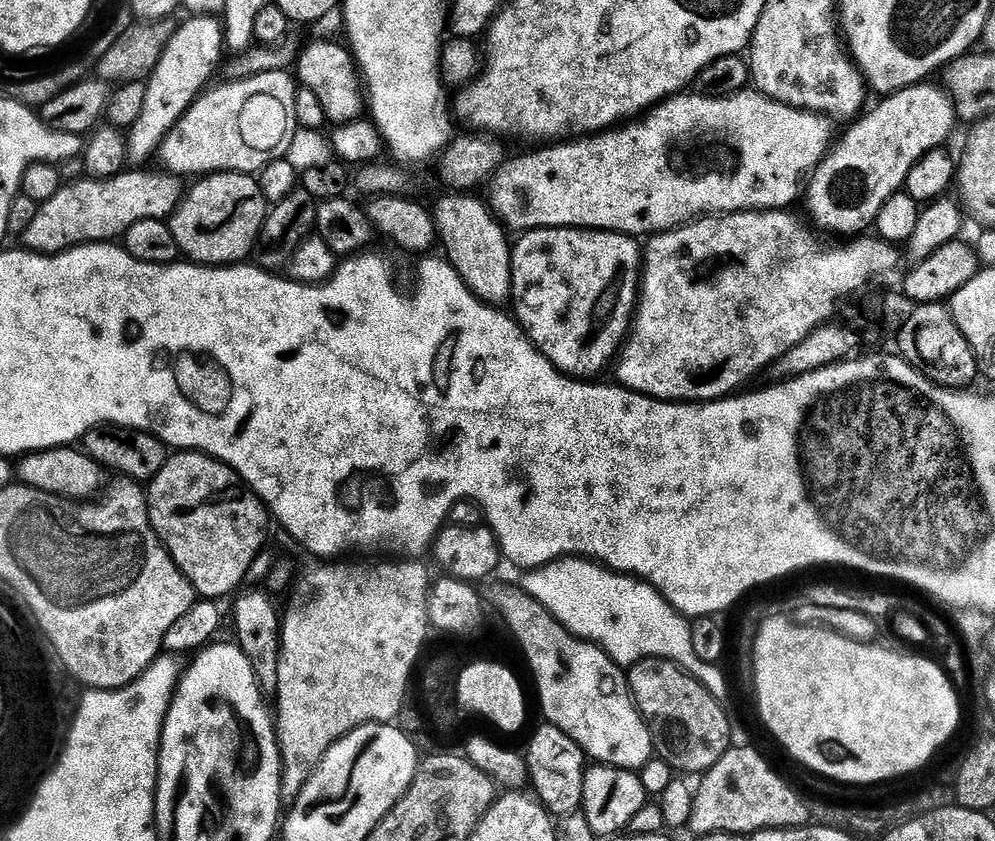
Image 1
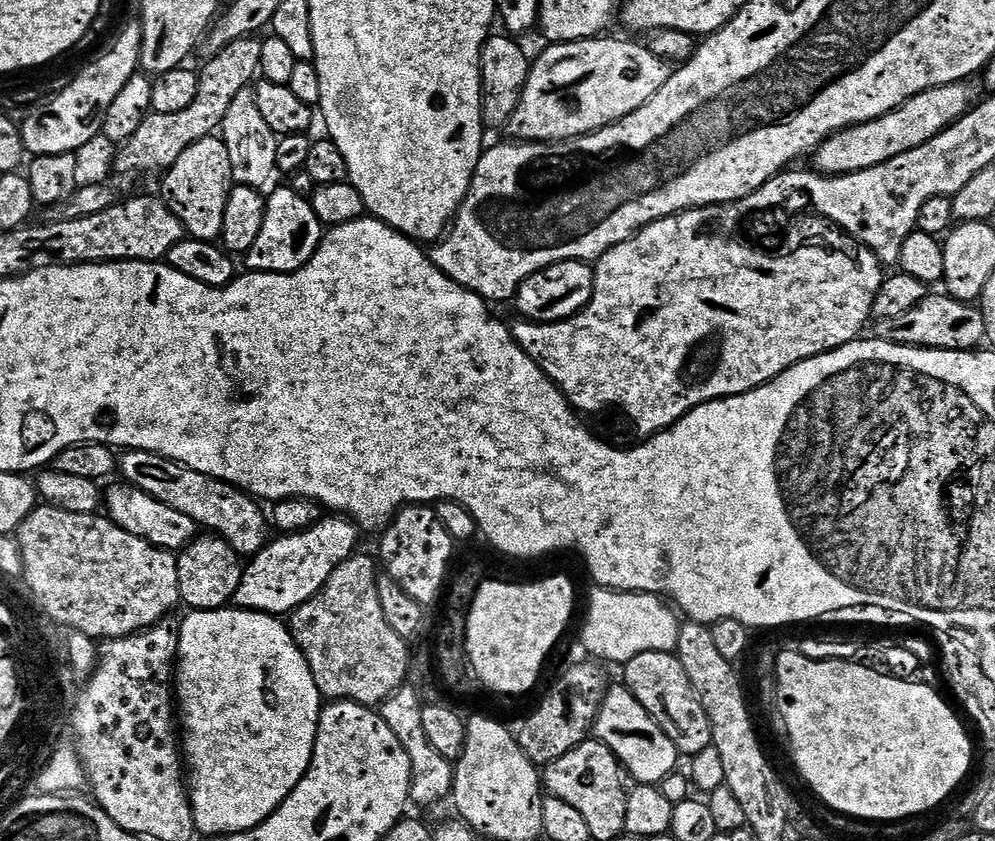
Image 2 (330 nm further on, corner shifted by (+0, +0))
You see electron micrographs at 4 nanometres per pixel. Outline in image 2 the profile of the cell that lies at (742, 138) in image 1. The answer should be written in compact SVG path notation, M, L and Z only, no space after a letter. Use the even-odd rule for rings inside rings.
M961 82L931 88L910 98L893 112L887 112L882 118L874 118L865 124L855 124L853 128L843 128L841 132L835 132L815 149L815 171L825 176L845 176L851 172L870 170L874 166L890 162L890 158L898 158L898 154L918 150L918 146L942 134L973 107L974 99L972 100L972 92L968 86L967 83Z

